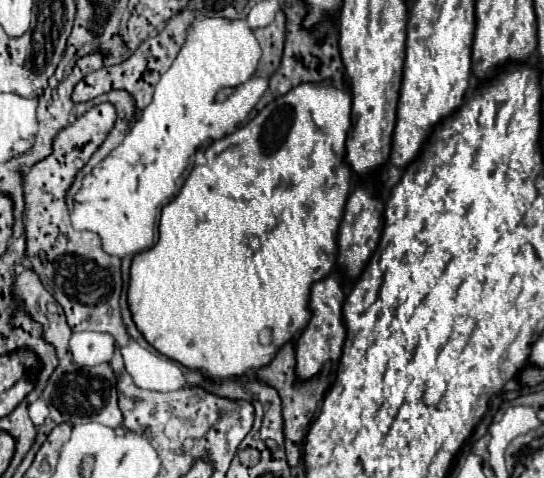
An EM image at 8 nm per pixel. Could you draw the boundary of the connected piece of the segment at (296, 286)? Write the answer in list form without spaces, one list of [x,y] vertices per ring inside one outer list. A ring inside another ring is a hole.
[[[331,80],[323,82],[307,82],[299,84],[287,94],[275,98],[269,102],[251,122],[237,128],[233,134],[223,136],[221,140],[215,140],[205,150],[205,164],[195,166],[185,180],[181,192],[177,198],[173,198],[167,206],[163,206],[158,225],[159,237],[157,244],[145,252],[139,252],[133,258],[131,264],[131,282],[129,282],[129,308],[133,314],[133,320],[145,340],[159,350],[163,356],[181,362],[183,366],[191,370],[207,372],[215,378],[231,378],[241,376],[243,372],[251,372],[255,368],[261,368],[269,364],[275,356],[275,352],[289,340],[293,340],[309,322],[311,310],[309,310],[309,298],[311,298],[311,284],[325,278],[333,272],[337,264],[337,232],[343,218],[343,208],[347,202],[347,196],[351,192],[353,176],[351,168],[345,162],[345,138],[351,128],[351,92],[349,88],[335,88]],[[263,328],[273,330],[273,342],[269,346],[259,344],[259,332]]]

